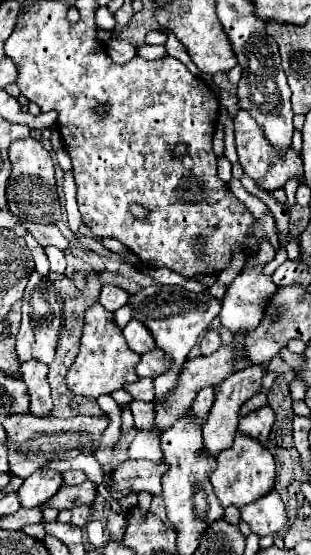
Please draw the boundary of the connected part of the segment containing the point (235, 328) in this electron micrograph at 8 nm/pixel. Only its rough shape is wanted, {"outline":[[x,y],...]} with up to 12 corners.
{"outline":[[244,266],[230,284],[220,324],[248,336],[278,286],[264,266]]}

